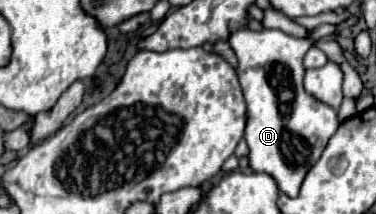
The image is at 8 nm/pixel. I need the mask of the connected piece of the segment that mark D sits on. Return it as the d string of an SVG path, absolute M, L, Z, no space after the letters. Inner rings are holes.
M322 24L308 32L308 36L298 38L282 30L238 30L230 36L230 46L238 56L238 78L244 98L246 98L246 132L244 138L250 148L250 168L254 172L270 174L278 188L296 196L300 184L320 158L328 144L328 138L340 126L338 112L324 102L318 102L304 90L304 66L302 58L306 50L316 42L316 38L326 38L334 34L336 26Z

